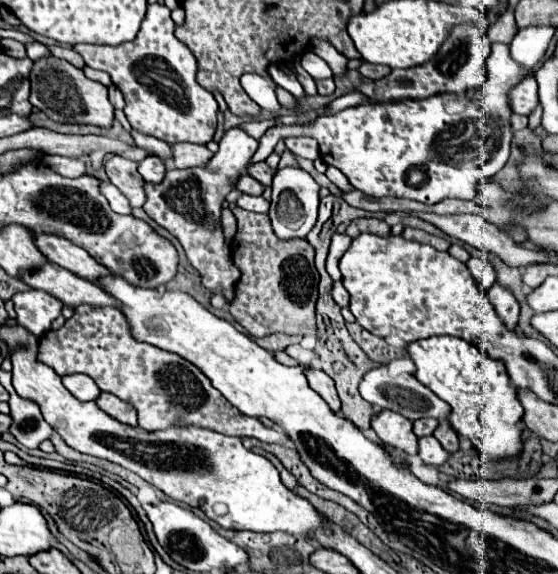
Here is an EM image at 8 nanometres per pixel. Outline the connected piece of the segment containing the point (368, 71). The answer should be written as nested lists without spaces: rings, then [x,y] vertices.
[[[366,61],[363,62],[362,66],[358,68],[360,74],[369,79],[369,80],[378,80],[381,77],[385,77],[385,75],[389,75],[388,67],[383,65],[373,65]]]

